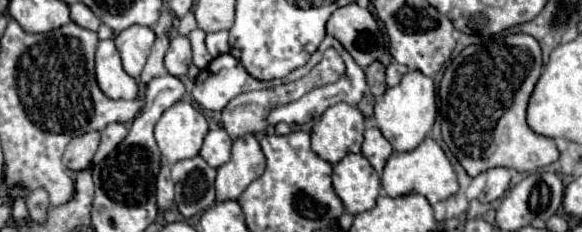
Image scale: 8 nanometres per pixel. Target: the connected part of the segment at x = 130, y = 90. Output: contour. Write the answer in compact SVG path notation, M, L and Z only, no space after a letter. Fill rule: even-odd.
M113 40L99 42L95 58L95 76L99 88L107 98L133 100L139 94L137 82L129 74L125 74L121 66L121 56Z

